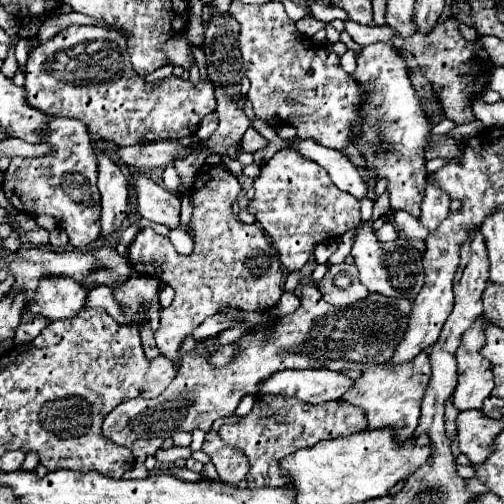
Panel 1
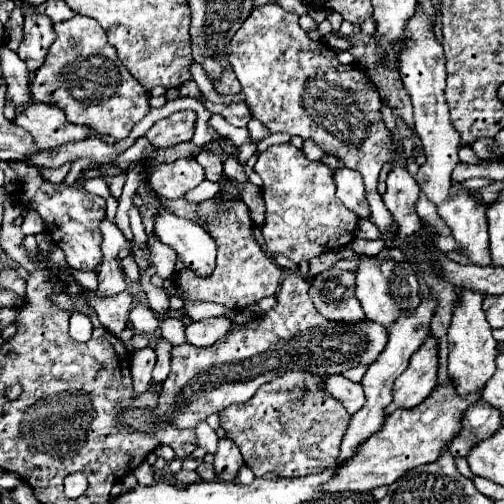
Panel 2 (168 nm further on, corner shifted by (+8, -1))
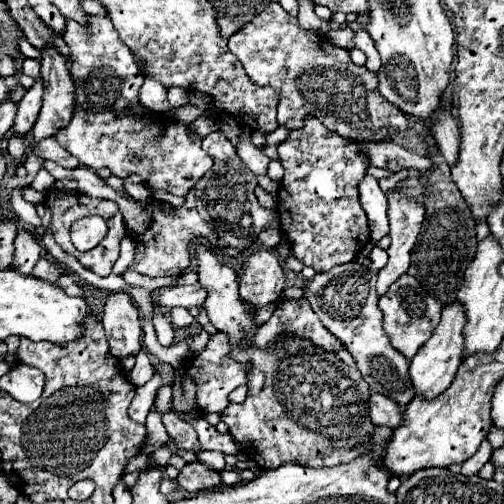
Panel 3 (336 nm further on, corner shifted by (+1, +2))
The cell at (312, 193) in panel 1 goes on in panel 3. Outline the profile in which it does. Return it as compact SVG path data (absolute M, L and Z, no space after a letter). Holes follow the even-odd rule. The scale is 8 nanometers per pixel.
M313 119L309 137L285 139L279 143L277 153L285 169L279 185L277 211L281 231L289 239L295 257L317 273L353 261L363 243L369 241L367 215L357 195L357 183L363 179L369 163L361 155L359 143L329 133L323 123Z

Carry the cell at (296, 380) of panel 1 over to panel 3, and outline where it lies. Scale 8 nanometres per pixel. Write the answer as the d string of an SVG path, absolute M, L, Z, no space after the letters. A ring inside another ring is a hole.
M371 393L369 413L373 425L391 425L393 429L397 429L401 423L401 407L381 393Z

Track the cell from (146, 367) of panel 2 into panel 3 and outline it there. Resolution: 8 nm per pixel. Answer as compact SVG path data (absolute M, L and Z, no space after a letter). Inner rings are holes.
M155 369L153 377L151 377L145 385L137 387L135 397L133 397L131 405L129 405L129 417L131 417L133 421L137 421L137 423L145 423L145 417L147 417L147 413L149 413L153 401L155 401L155 393L157 393L157 389L161 387L161 383L163 383L163 379L161 379L161 371Z

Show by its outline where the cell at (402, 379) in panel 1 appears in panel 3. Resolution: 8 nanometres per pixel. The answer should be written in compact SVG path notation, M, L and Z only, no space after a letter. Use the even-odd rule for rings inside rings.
M459 303L443 307L441 321L433 331L433 337L427 343L423 343L423 347L415 353L415 357L409 363L409 377L413 383L415 395L429 401L429 399L437 397L439 393L443 393L451 385L455 371L463 361L463 335L461 335L463 325L465 325L465 313Z

